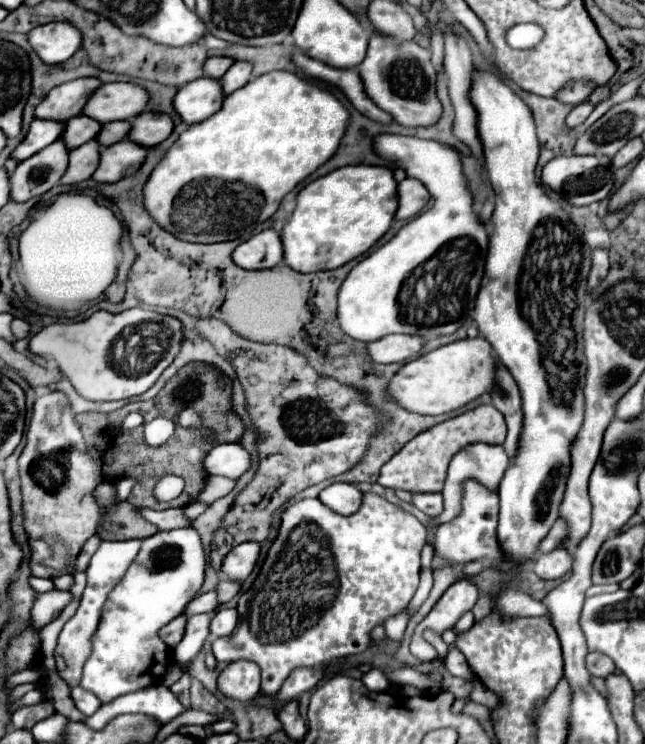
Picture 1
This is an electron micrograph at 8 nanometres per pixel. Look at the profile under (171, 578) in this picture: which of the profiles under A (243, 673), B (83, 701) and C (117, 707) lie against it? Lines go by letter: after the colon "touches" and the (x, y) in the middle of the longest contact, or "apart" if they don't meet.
A: apart
B: touches (91, 692)
C: touches (131, 691)

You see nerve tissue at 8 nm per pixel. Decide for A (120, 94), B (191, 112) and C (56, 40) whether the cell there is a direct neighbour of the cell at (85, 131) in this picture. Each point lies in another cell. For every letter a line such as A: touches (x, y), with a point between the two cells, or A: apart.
A: touches (91, 118)
B: apart
C: apart

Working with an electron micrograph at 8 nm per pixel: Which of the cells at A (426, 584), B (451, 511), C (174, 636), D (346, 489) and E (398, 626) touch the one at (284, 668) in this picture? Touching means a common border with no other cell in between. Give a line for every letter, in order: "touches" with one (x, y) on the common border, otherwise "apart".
A: touches (416, 589)
B: touches (426, 533)
C: apart
D: touches (339, 513)
E: touches (393, 615)

